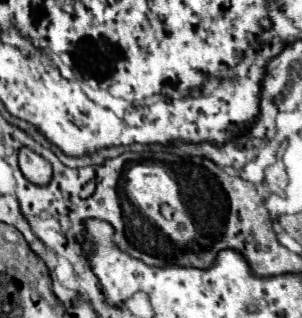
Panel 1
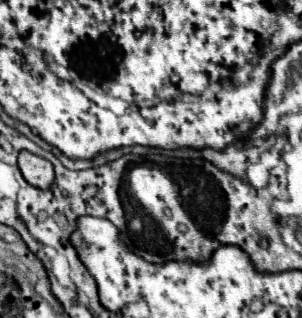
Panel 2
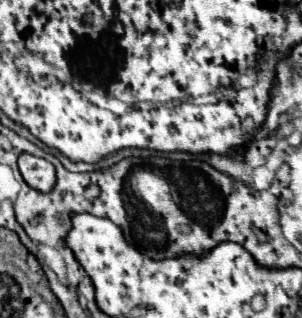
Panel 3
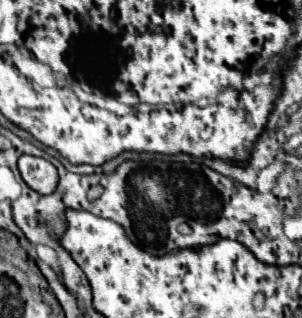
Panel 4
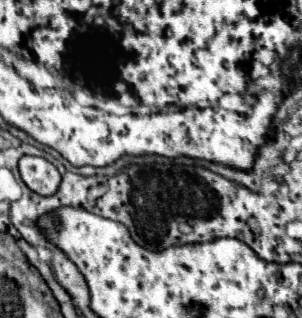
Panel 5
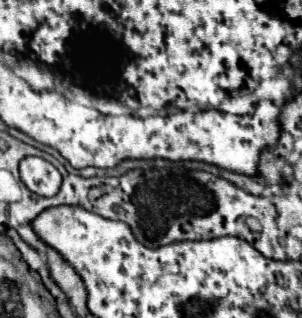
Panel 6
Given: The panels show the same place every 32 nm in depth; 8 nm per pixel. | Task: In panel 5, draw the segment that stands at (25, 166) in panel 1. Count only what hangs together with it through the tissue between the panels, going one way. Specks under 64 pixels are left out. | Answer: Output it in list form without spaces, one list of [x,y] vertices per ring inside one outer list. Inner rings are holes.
[[[36,156],[20,158],[20,176],[24,184],[40,196],[52,196],[62,180],[60,172],[48,160]]]

